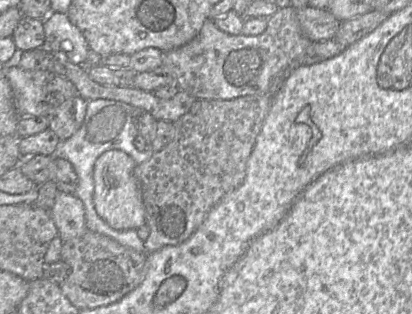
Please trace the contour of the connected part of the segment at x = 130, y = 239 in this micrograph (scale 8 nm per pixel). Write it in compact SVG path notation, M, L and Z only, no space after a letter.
M95 99L87 102L87 111L81 127L68 139L58 143L54 157L60 157L69 161L78 176L78 185L75 191L84 204L86 226L89 231L108 236L121 245L130 247L137 252L145 252L145 244L138 237L136 229L118 231L111 228L96 212L94 205L94 178L93 170L97 158L107 150L122 150L130 155L137 165L149 160L152 149L138 151L134 145L134 139L138 135L133 122L134 106L121 101Z

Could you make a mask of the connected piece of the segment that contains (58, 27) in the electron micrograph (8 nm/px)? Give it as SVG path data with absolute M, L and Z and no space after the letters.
M51 12L44 20L45 47L50 52L64 51L68 61L85 65L89 45L82 32L66 13Z

